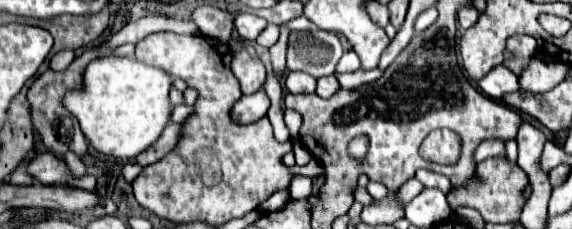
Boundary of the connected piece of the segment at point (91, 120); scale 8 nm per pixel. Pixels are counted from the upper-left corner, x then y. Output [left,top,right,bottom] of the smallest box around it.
[62,55,172,161]

